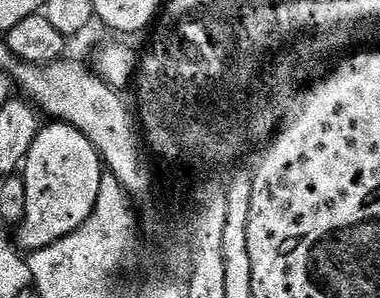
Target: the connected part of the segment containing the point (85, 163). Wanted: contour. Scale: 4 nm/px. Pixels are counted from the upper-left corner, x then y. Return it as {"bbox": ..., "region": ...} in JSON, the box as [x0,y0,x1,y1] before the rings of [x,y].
{"bbox":[16,120,104,252],"region":[[[56,120],[46,125],[39,129],[32,148],[28,148],[20,174],[24,180],[26,211],[16,226],[16,246],[22,252],[44,248],[80,228],[92,216],[100,196],[104,161],[98,149],[86,134],[66,122]]]}

